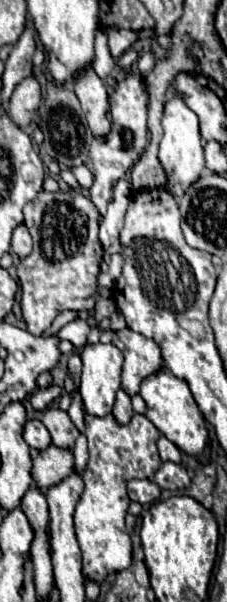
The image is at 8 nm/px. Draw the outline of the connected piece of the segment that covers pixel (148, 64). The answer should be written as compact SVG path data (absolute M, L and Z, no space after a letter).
M143 52L143 54L139 56L139 60L137 60L137 68L139 68L139 72L143 72L143 76L147 76L147 74L151 72L153 64L155 64L153 52Z

